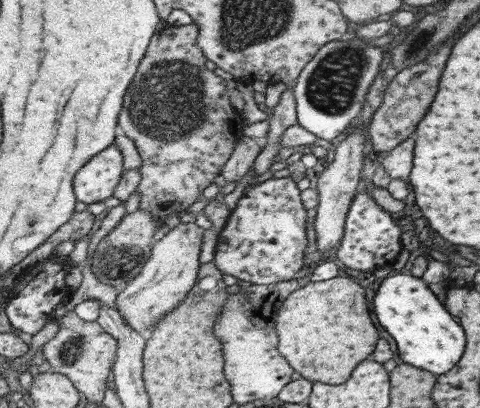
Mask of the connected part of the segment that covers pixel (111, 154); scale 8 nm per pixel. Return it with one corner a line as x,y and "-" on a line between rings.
114,145
92,156
74,178
73,190
77,201
91,204
112,197
125,170
122,163
122,153

